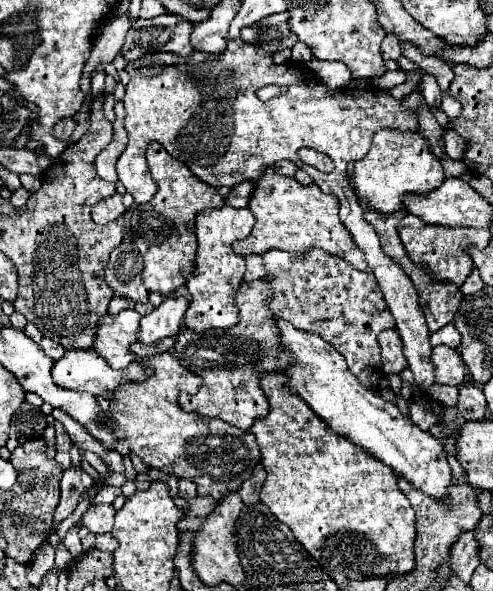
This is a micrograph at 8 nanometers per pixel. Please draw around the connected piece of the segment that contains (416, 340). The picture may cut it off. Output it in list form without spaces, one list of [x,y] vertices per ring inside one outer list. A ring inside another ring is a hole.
[[[230,40],[226,50],[220,54],[206,54],[202,60],[196,62],[196,58],[180,58],[180,62],[176,64],[144,64],[146,60],[136,60],[130,62],[126,66],[126,72],[130,76],[128,84],[126,84],[126,94],[124,94],[124,108],[126,108],[126,118],[124,118],[124,126],[128,132],[128,146],[126,150],[120,154],[118,162],[116,162],[116,170],[118,170],[118,180],[126,186],[126,192],[134,196],[134,200],[138,204],[148,202],[154,196],[156,186],[136,186],[136,180],[142,178],[144,174],[144,152],[148,148],[150,142],[160,142],[166,152],[174,158],[180,158],[180,162],[184,162],[198,180],[202,180],[208,186],[236,186],[240,182],[246,180],[254,180],[254,176],[260,176],[262,170],[266,166],[272,166],[280,160],[292,160],[294,164],[298,164],[298,168],[302,168],[308,176],[312,176],[314,184],[320,186],[322,192],[332,194],[340,200],[340,220],[344,224],[344,228],[352,234],[356,246],[362,250],[366,262],[370,264],[372,274],[376,276],[384,298],[388,302],[388,308],[396,320],[396,330],[404,342],[404,356],[408,360],[408,366],[414,374],[416,384],[426,390],[434,384],[434,376],[436,376],[436,368],[430,360],[430,330],[426,328],[426,318],[424,312],[420,308],[418,302],[418,294],[414,290],[412,280],[406,276],[406,272],[400,268],[400,264],[396,264],[390,256],[386,256],[380,248],[380,240],[378,234],[374,232],[374,228],[362,218],[362,208],[356,202],[354,192],[350,190],[348,184],[348,176],[346,176],[346,166],[348,162],[360,160],[362,156],[366,156],[366,152],[370,150],[372,144],[372,134],[378,128],[398,128],[398,130],[418,130],[418,118],[410,116],[410,112],[406,112],[406,108],[402,108],[402,104],[398,100],[394,100],[390,94],[382,92],[380,88],[368,88],[362,96],[348,96],[348,94],[336,94],[336,96],[328,96],[326,94],[326,86],[322,82],[318,82],[316,78],[312,78],[314,74],[302,66],[302,64],[294,64],[294,62],[286,62],[286,64],[274,64],[270,56],[260,56],[258,48],[254,44],[248,44],[244,40]],[[268,84],[280,84],[286,86],[288,92],[268,100],[268,102],[260,102],[254,94],[254,90],[268,86]],[[302,146],[310,146],[318,152],[324,152],[332,158],[334,162],[334,172],[324,174],[318,172],[316,168],[302,164],[298,158],[298,148]]]

